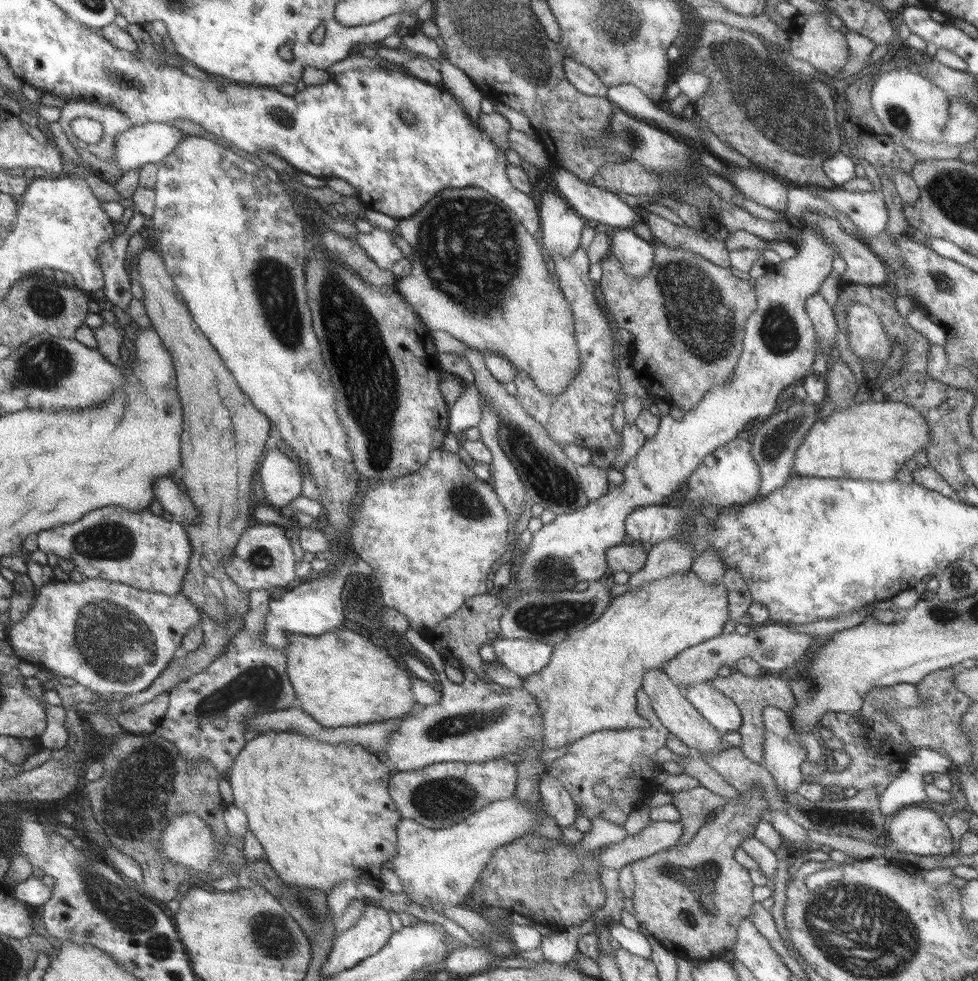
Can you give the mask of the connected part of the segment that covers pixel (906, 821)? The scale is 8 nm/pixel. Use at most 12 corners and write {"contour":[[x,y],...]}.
{"contour":[[907,806],[888,819],[902,853],[947,857],[952,835],[940,815]]}

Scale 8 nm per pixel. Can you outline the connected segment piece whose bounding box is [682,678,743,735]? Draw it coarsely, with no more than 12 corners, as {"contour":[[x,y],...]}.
{"contour":[[709,678],[684,695],[722,735],[742,728],[740,706]]}

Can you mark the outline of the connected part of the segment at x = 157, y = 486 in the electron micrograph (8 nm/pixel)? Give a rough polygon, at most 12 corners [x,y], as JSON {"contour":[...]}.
{"contour":[[170,477],[155,478],[155,500],[174,520],[194,524],[196,505]]}

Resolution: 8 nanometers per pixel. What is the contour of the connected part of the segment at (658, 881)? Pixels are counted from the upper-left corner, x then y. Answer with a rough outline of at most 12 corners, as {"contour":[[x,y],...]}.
{"contour":[[758,786],[686,845],[632,862],[632,910],[676,956],[723,957],[752,914],[735,850]]}

